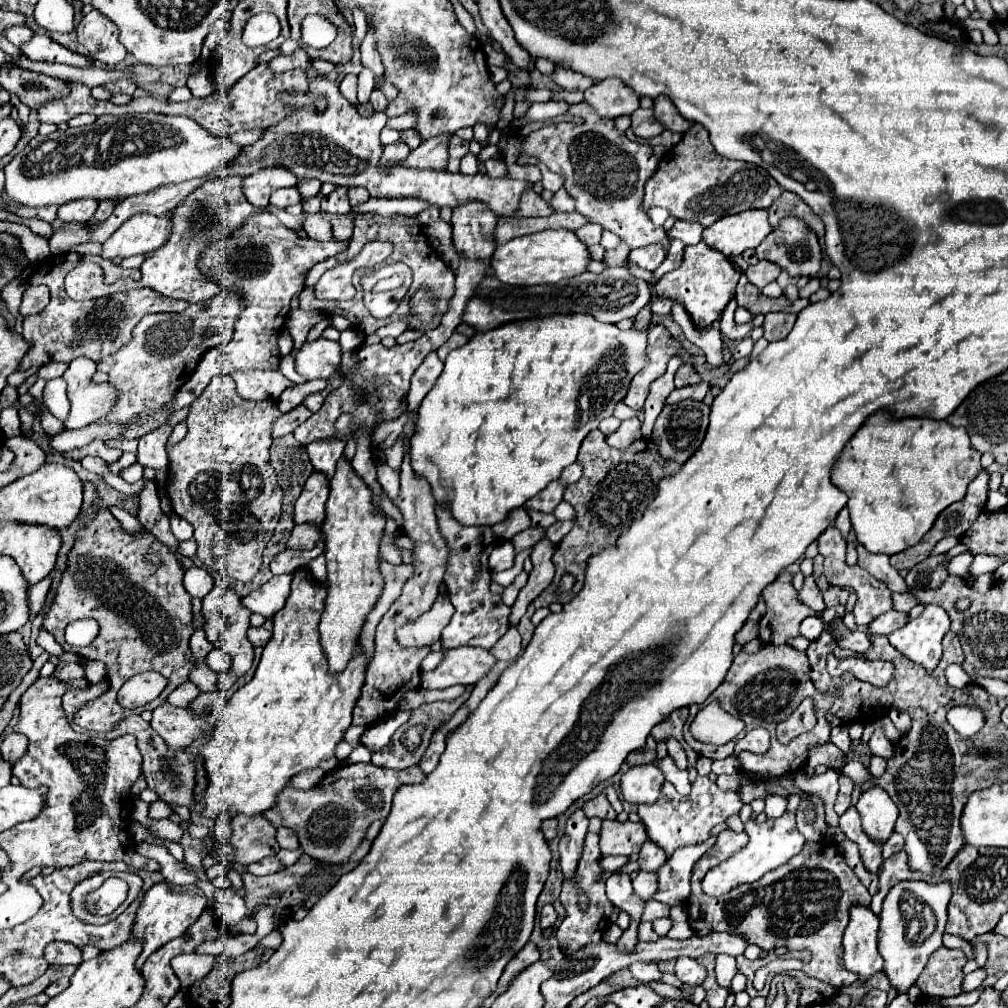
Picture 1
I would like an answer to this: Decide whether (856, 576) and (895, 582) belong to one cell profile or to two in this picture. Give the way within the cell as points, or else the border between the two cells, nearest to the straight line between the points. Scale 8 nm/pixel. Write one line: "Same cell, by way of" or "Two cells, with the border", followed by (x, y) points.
Two cells, with the border (857, 564), (867, 572), (870, 572), (875, 578), (882, 580), (892, 593)

